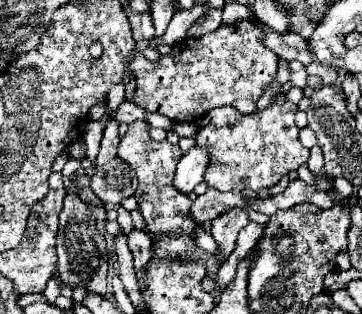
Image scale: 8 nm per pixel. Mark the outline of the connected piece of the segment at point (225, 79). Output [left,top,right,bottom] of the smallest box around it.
[128,19,278,123]

